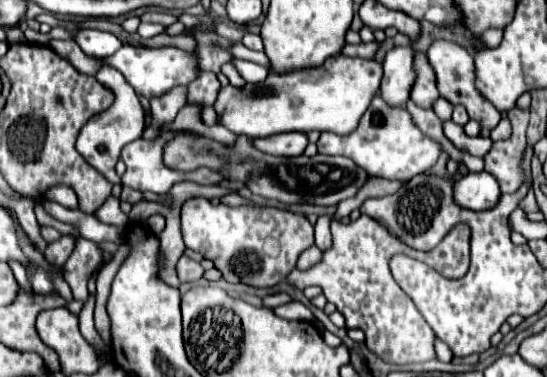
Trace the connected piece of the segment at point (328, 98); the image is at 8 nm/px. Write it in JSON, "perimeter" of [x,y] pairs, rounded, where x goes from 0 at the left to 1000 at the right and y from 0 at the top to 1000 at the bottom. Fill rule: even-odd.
{"perimeter":[[[611,146],[585,178],[537,183],[523,194],[494,188],[479,220],[450,220],[446,231],[413,225],[402,236],[391,289],[402,332],[457,369],[479,369],[519,347],[607,347],[633,358],[654,337],[658,310],[691,247],[695,210],[695,167]]]}

